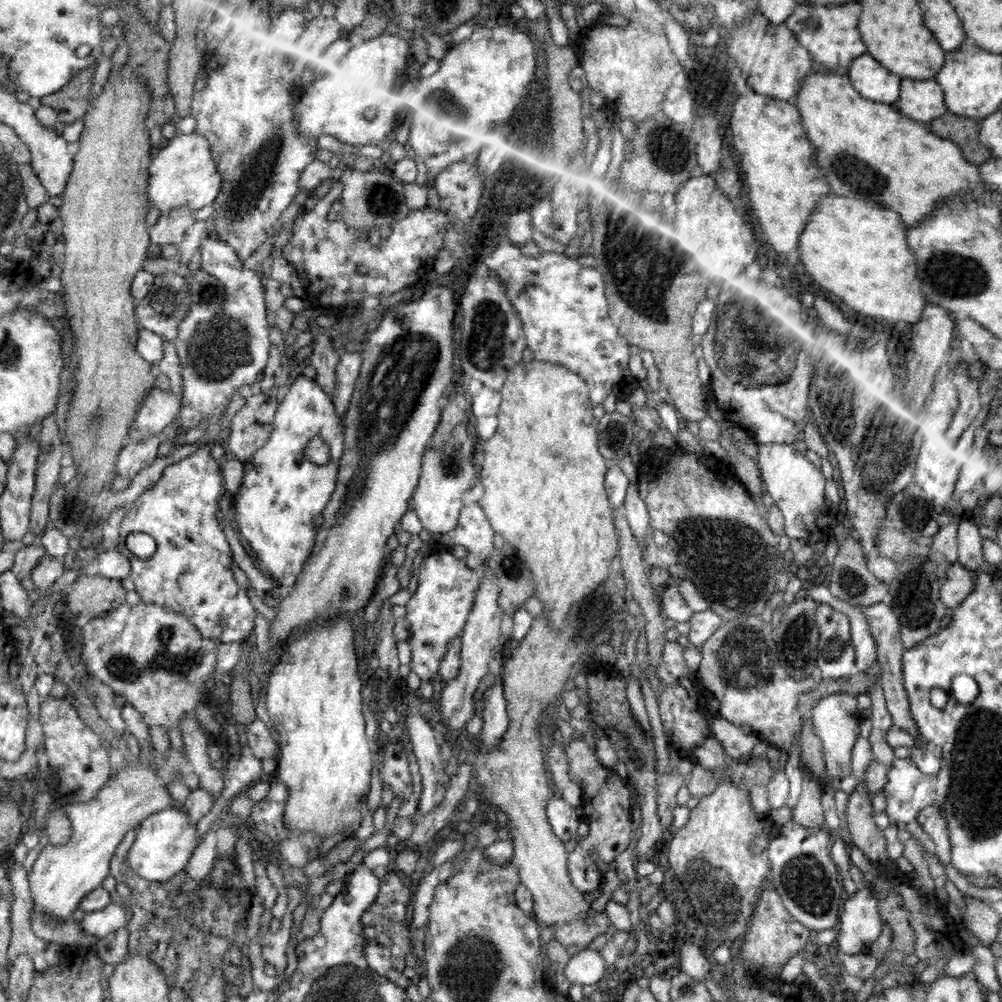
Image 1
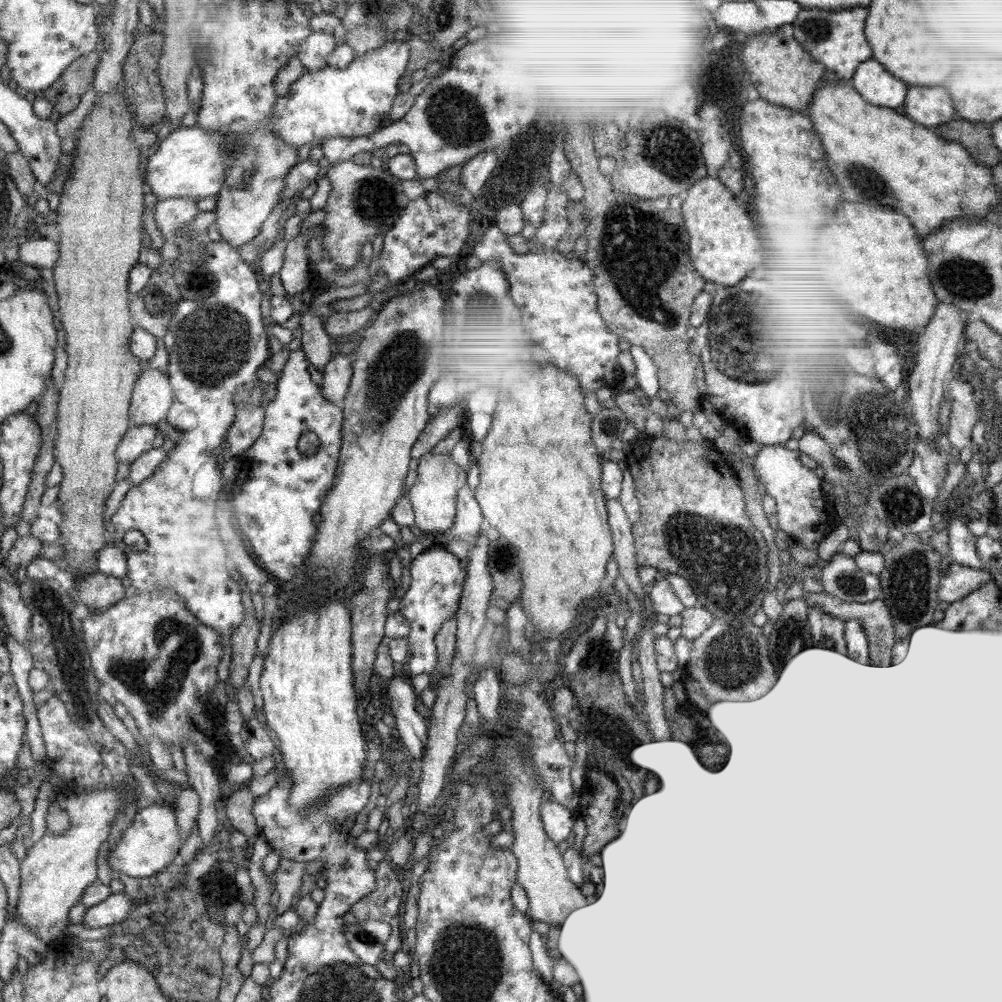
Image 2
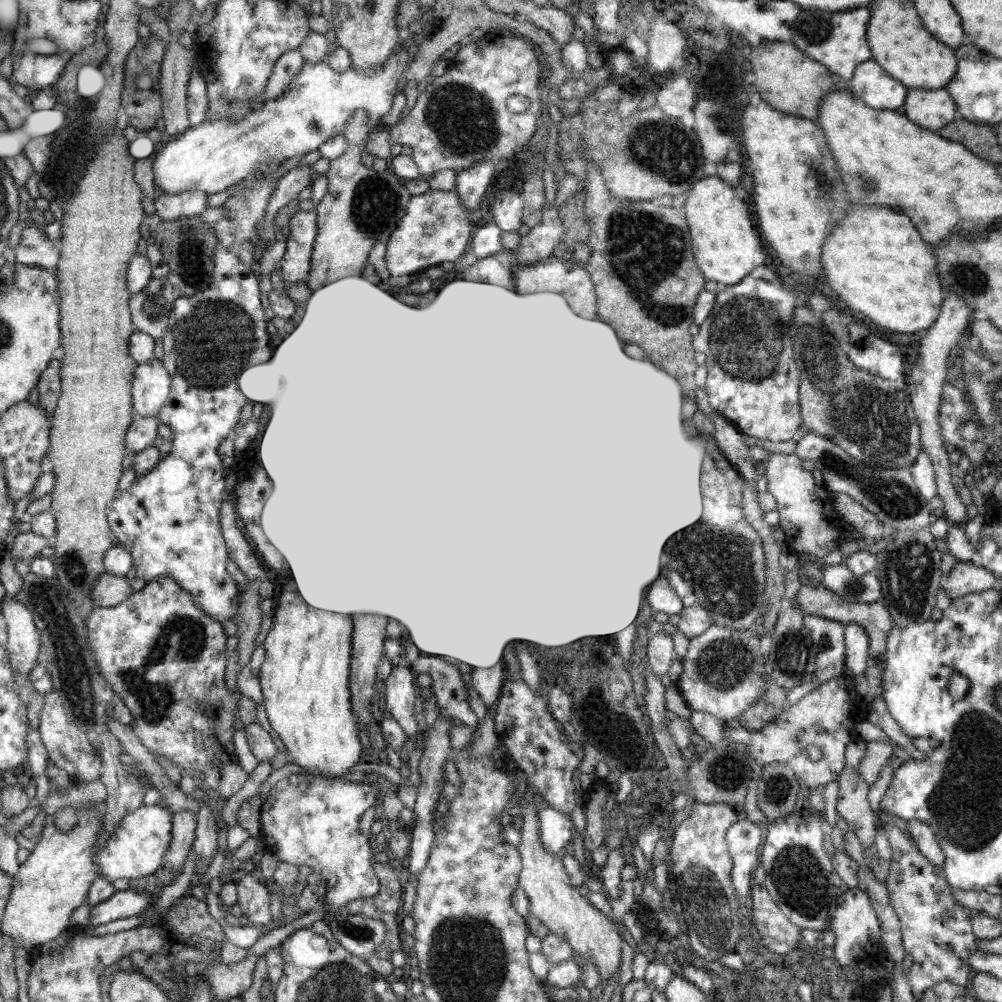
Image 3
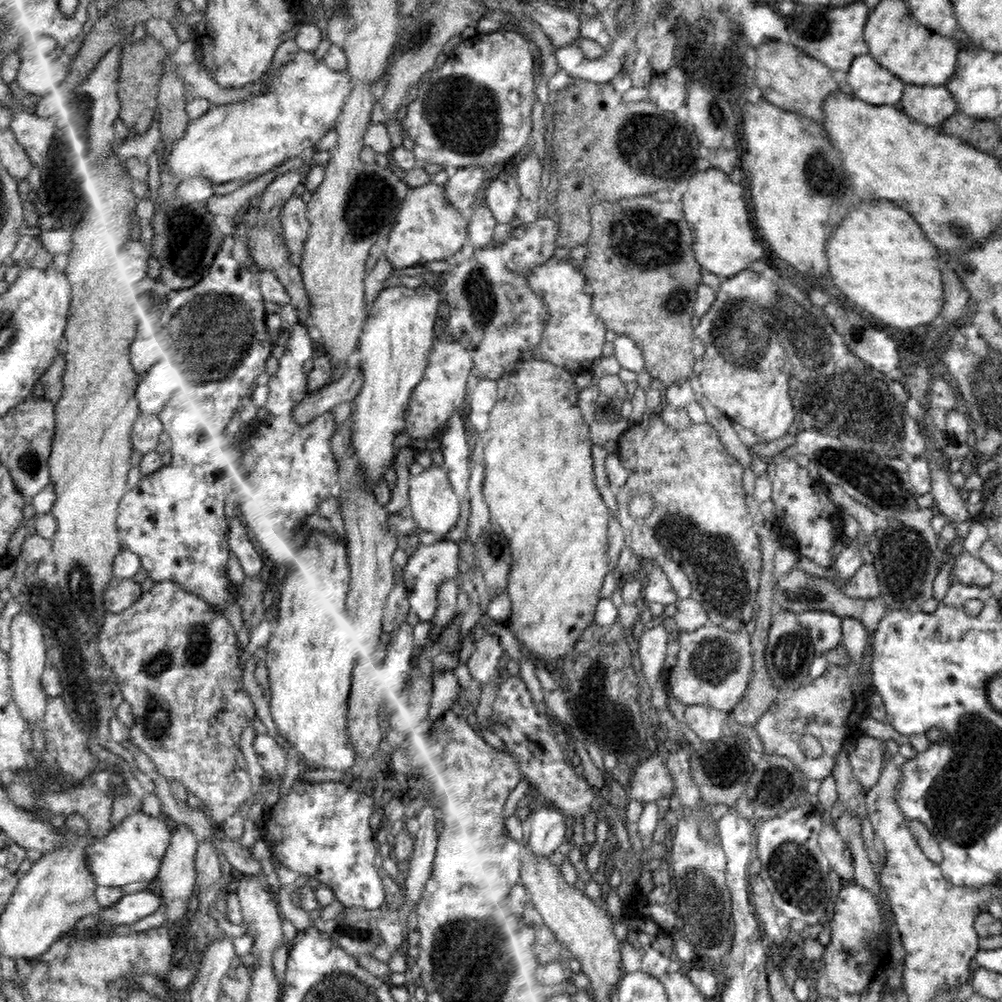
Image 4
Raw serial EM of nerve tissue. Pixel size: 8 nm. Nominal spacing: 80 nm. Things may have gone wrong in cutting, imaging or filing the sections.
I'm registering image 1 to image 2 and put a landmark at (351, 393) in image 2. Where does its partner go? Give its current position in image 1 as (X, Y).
(357, 397)

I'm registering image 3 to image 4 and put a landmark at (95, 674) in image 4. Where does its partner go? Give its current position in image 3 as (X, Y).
(92, 668)

